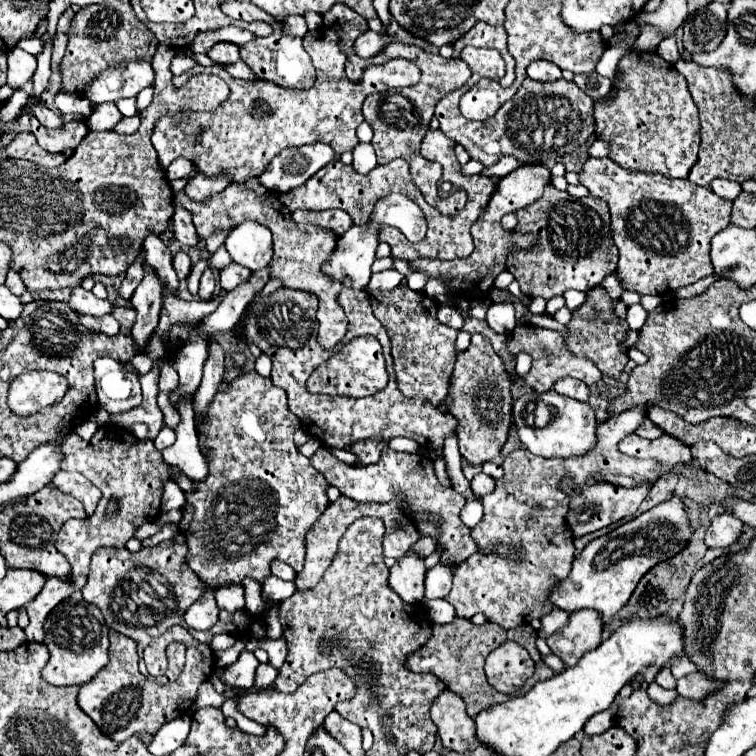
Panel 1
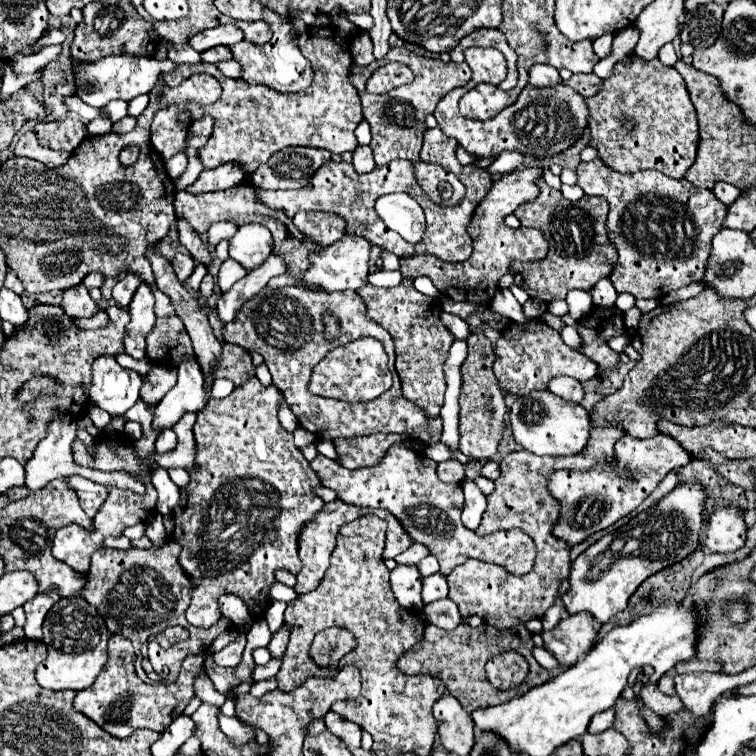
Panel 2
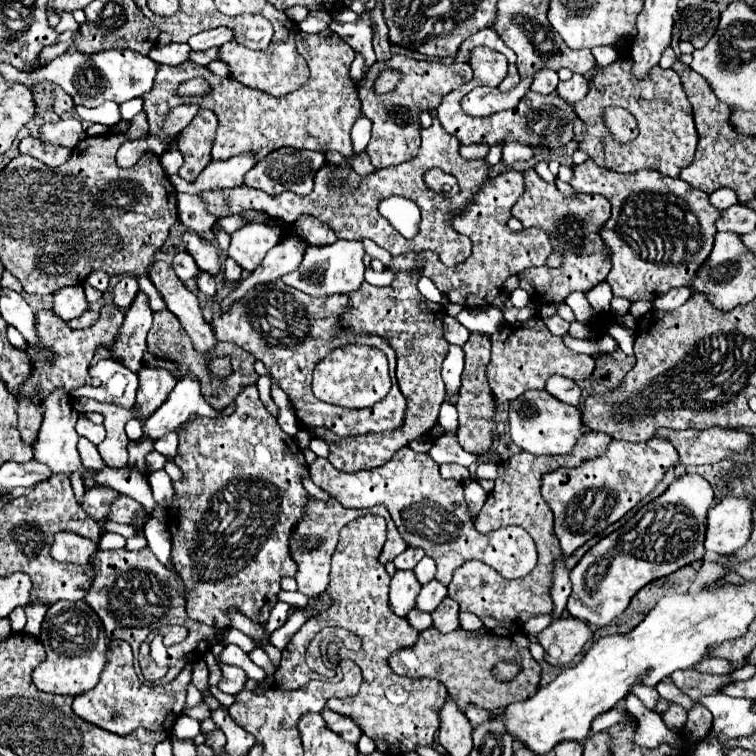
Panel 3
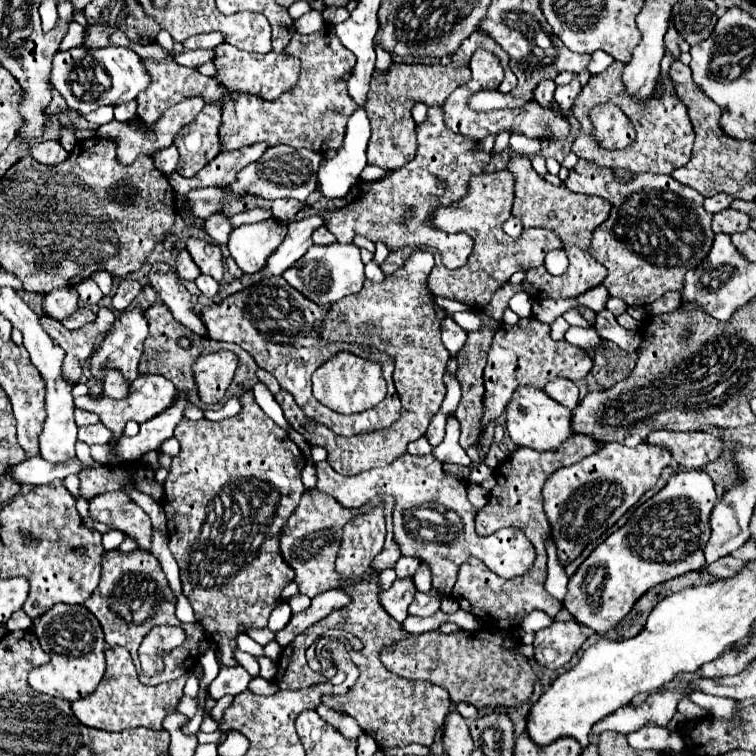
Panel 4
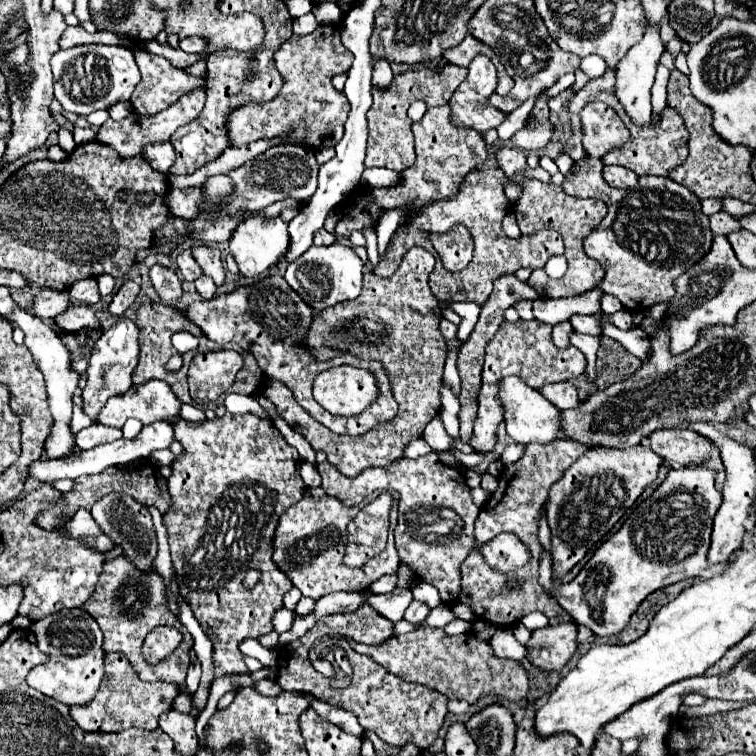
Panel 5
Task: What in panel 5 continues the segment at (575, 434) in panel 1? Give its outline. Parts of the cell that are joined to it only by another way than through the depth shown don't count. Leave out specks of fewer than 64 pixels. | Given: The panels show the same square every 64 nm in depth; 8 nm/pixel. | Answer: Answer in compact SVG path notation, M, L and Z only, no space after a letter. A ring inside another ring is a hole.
M506 376L500 382L500 388L498 388L498 400L500 400L502 408L504 408L506 432L514 442L548 444L548 442L562 436L562 432L560 432L560 410L552 408L552 404L548 400L544 400L544 396L540 396L538 390L530 388L520 378Z

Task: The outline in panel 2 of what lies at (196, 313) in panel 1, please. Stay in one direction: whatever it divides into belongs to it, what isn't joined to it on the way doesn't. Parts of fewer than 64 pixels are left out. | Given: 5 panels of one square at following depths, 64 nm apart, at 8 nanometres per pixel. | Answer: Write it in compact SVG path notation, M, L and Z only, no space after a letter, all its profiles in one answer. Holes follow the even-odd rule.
M154 290L154 298L156 298L156 306L154 306L154 312L158 318L162 316L168 316L168 314L174 314L174 308L170 304L170 298L164 296L160 290Z

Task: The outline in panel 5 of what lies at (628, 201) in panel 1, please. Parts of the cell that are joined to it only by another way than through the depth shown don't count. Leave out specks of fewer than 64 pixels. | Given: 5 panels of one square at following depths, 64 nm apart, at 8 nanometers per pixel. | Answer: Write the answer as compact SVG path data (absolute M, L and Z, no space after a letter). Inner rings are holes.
M602 102L586 104L580 110L580 124L586 156L574 162L564 176L562 190L568 196L602 200L608 206L604 220L584 238L584 252L598 260L606 272L598 288L616 296L626 310L644 312L654 304L668 302L676 292L674 280L710 252L714 236L708 228L708 216L702 214L696 194L664 176L644 176L628 190L608 186L602 178L601 157L607 147L611 150L623 146L630 138L629 130Z

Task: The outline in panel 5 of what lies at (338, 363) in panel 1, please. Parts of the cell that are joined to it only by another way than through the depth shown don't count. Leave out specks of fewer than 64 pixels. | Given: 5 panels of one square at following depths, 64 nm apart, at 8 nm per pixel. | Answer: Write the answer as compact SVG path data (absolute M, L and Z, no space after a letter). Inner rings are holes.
M338 366L318 374L314 380L314 398L330 414L360 414L376 400L376 396L376 380L368 370Z

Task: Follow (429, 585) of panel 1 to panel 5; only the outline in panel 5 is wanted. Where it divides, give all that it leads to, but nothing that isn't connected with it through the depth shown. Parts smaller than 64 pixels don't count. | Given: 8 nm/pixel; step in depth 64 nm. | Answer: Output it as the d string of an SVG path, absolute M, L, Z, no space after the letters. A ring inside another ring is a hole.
M412 602L410 608L404 612L404 620L410 622L410 624L414 624L414 626L420 626L420 624L426 620L428 612L430 612L430 608L428 608L426 604L422 604L422 602Z

